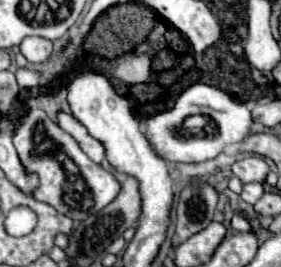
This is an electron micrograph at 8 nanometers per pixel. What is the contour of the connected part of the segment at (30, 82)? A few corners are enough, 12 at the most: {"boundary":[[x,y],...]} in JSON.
{"boundary":[[18,69],[16,81],[20,89],[32,89],[40,81],[38,71]]}

